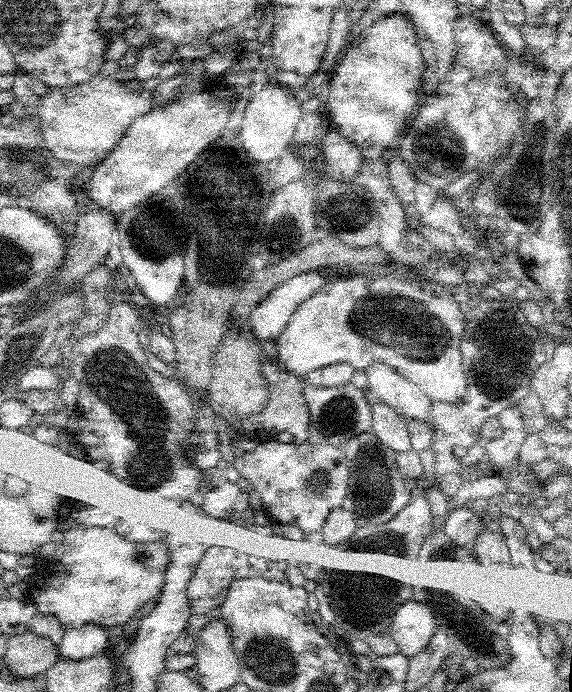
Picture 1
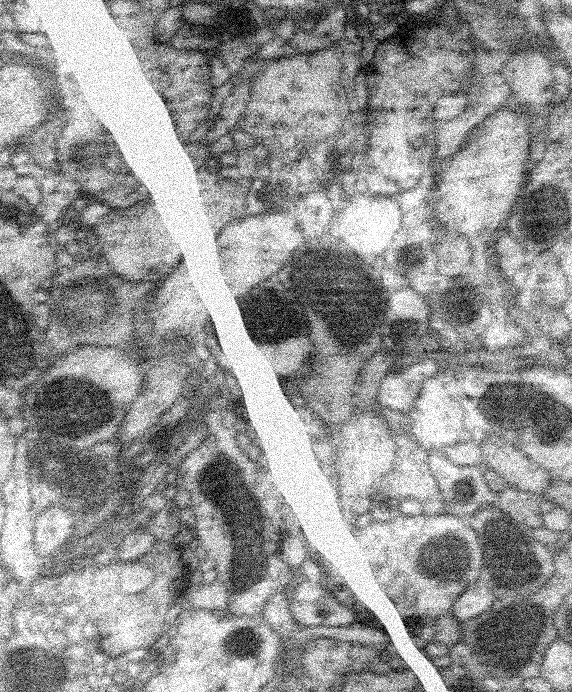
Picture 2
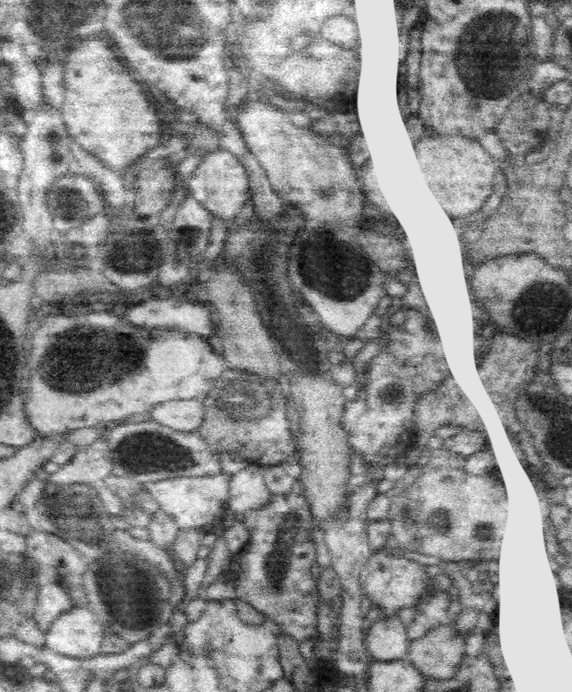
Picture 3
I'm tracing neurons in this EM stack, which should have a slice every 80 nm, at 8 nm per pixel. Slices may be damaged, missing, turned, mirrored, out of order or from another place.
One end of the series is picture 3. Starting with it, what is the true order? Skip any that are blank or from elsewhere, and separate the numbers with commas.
3, 1, 2

